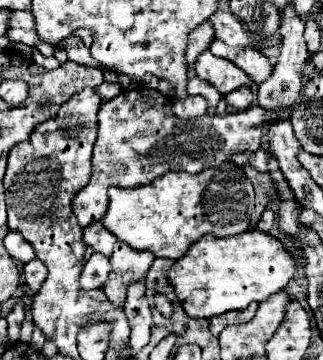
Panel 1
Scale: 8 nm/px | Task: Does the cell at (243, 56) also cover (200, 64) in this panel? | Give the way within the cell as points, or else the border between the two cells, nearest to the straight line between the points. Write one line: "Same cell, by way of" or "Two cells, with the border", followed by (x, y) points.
Two cells, with the border (209, 50), (217, 57), (223, 57), (223, 59), (236, 63), (236, 66), (247, 73), (254, 82)

